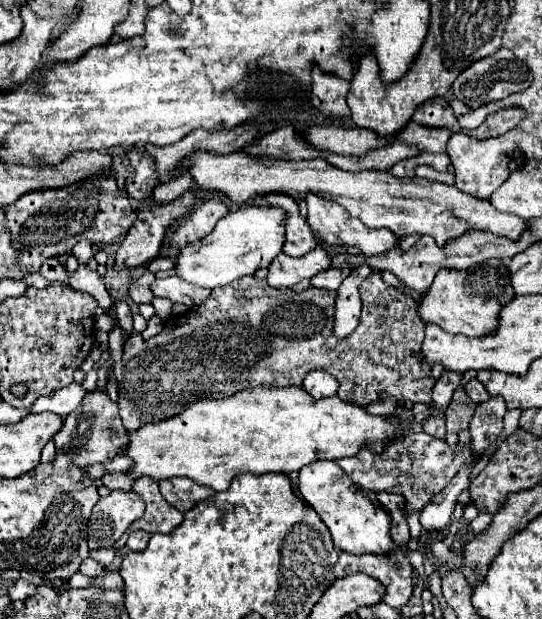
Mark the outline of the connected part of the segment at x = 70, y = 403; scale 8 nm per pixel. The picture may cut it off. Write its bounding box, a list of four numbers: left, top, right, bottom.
[31,383,89,417]

